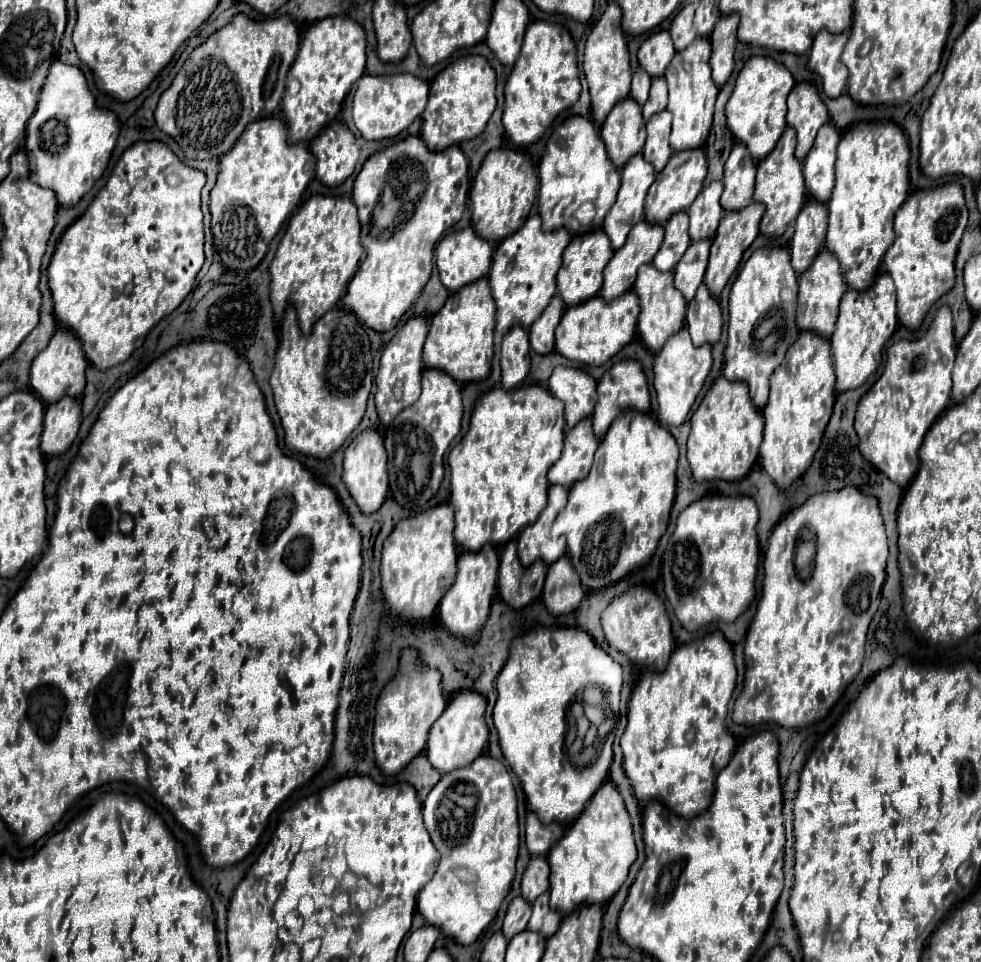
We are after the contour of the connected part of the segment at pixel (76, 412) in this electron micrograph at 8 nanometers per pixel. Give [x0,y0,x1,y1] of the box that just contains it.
[40,398,80,456]

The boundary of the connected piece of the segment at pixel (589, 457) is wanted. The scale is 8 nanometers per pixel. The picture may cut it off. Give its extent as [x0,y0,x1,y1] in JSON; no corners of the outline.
[548,418,598,490]

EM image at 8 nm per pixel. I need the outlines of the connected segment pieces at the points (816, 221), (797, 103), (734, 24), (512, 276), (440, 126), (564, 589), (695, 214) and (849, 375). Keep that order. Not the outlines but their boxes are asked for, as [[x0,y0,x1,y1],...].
[[790,200,828,274],[786,82,828,162],[710,14,738,86],[488,214,568,336],[420,56,496,152],[542,558,586,614],[686,182,722,242],[830,274,898,392]]

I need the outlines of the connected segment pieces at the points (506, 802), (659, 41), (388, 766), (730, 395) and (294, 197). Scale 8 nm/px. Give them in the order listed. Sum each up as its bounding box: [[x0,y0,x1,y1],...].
[[418,754,520,944],[638,30,676,78],[374,650,446,776],[688,376,764,482],[210,118,316,272]]

